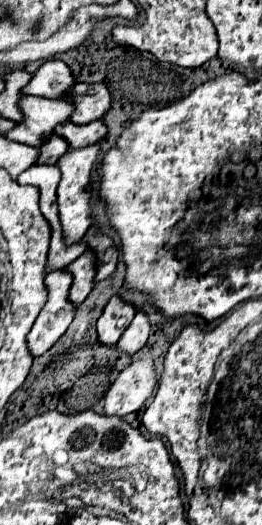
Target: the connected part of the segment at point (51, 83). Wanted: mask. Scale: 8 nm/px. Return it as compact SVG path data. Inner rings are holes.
M45 61L23 87L23 95L37 95L47 99L59 99L75 83L69 67L63 61Z

